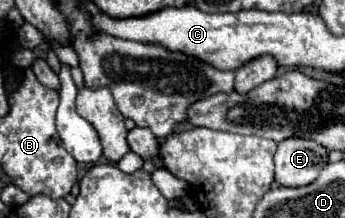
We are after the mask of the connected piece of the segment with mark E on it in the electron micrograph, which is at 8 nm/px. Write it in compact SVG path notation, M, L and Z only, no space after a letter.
M285 139L275 153L275 181L283 187L303 187L313 183L327 165L327 155L329 151L311 139Z

